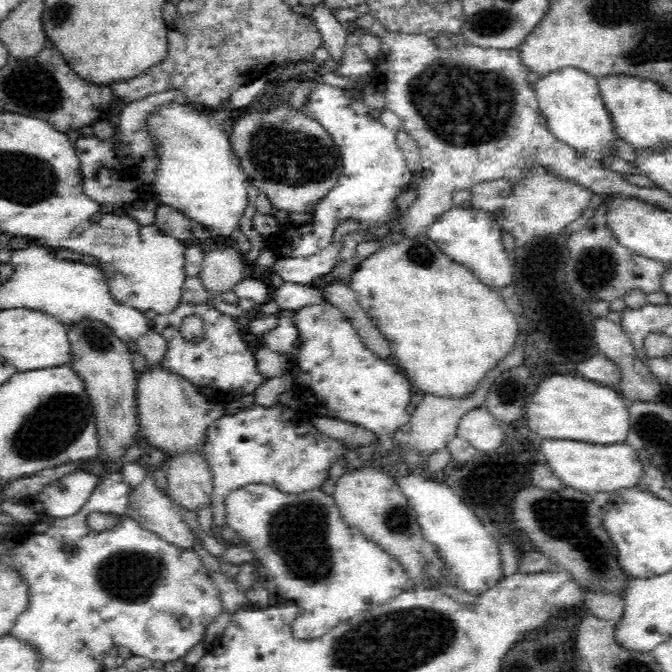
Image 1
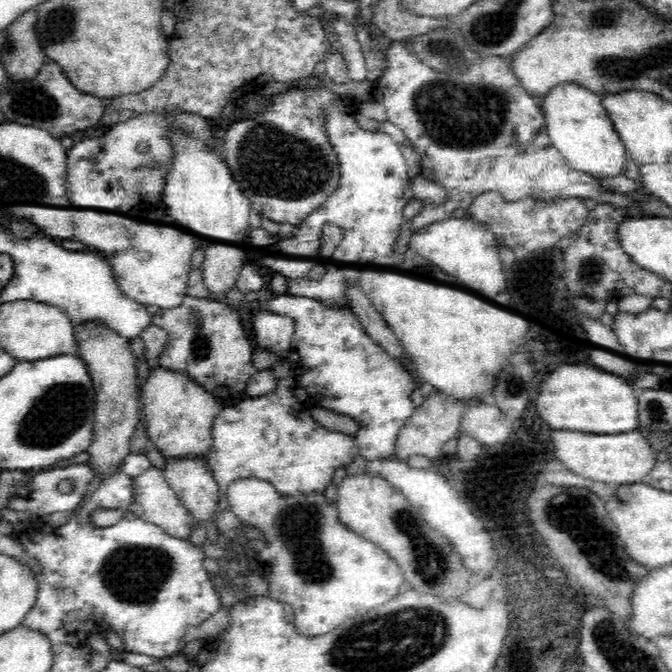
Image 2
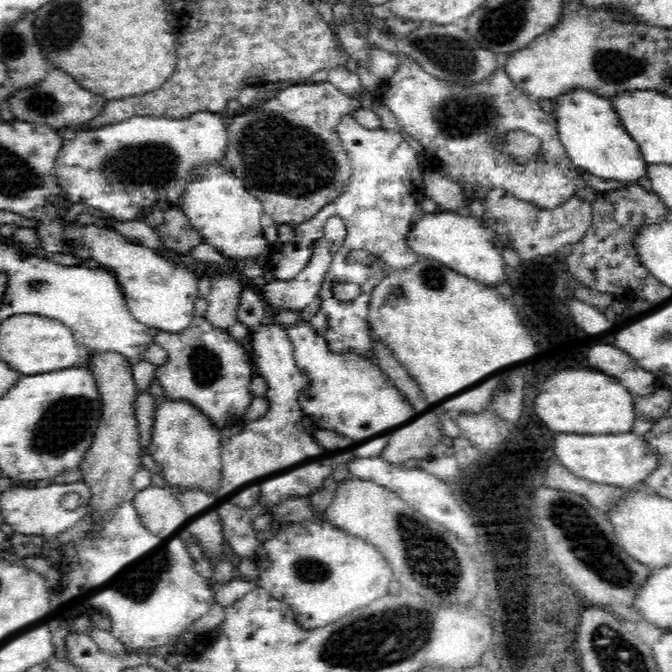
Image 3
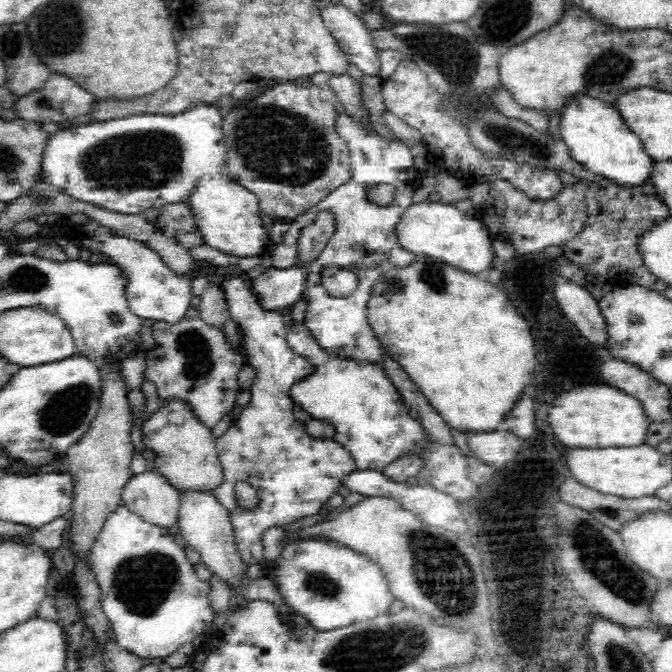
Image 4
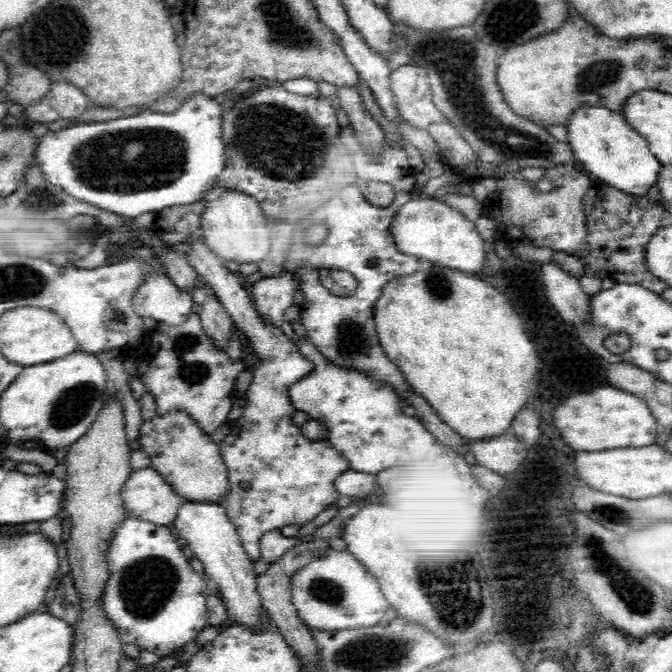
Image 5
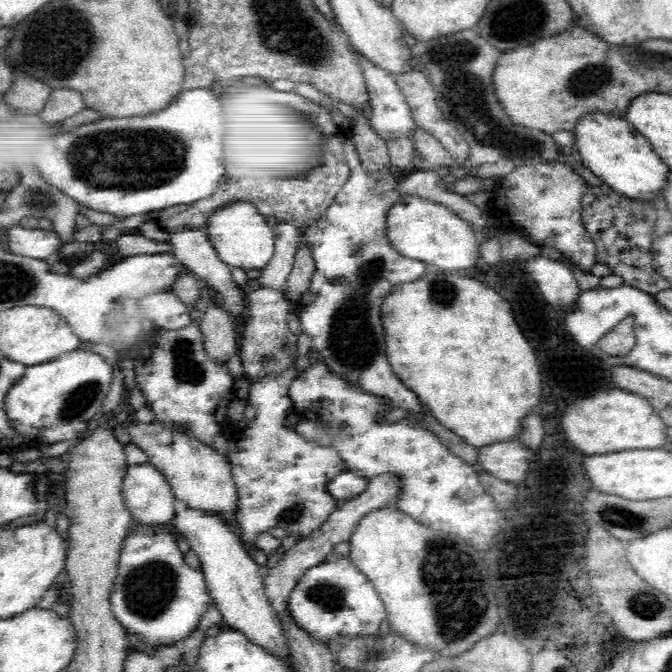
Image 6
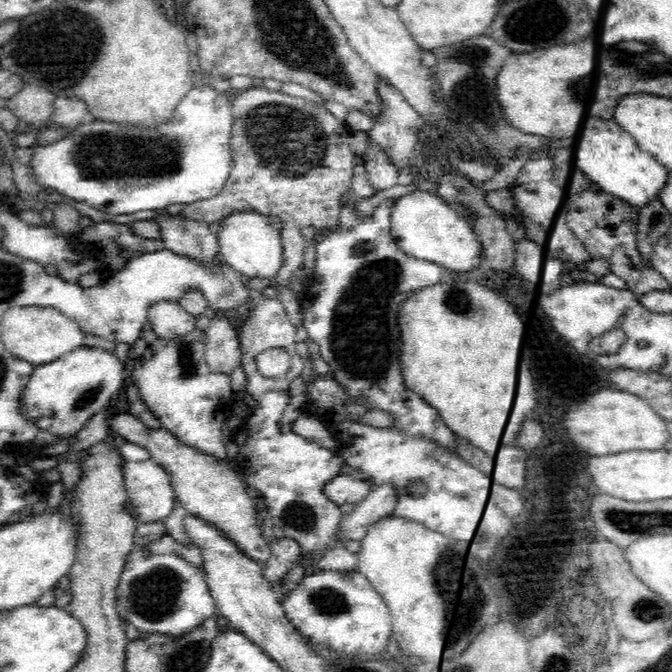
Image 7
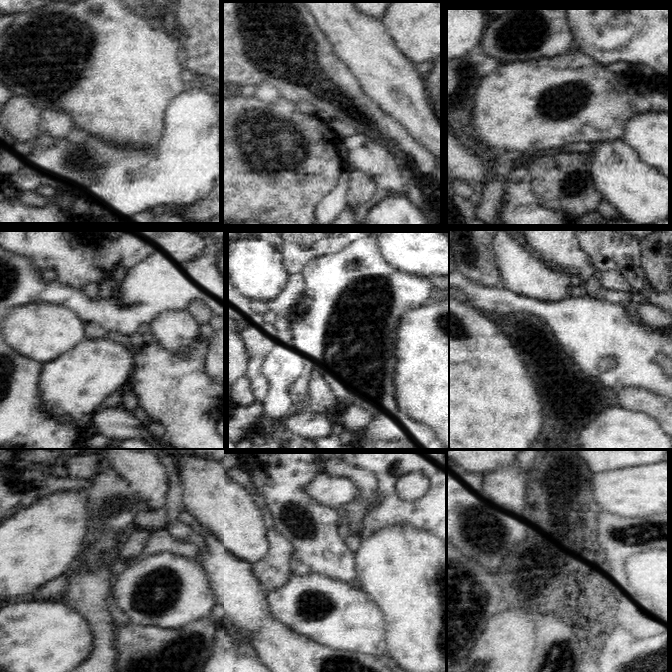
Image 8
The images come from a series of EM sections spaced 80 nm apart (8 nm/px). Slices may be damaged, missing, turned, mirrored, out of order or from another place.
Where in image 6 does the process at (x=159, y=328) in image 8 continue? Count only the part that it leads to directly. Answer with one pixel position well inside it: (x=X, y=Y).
(x=164, y=308)

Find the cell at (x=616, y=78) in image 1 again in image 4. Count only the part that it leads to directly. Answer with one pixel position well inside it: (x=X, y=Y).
(x=671, y=129)

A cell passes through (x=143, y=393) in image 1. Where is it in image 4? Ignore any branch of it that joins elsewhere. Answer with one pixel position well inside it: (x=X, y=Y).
(x=186, y=454)

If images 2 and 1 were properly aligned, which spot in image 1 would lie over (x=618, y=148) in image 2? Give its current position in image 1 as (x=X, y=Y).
(x=620, y=140)

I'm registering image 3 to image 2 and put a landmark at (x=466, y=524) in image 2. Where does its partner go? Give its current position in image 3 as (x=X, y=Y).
(x=459, y=519)

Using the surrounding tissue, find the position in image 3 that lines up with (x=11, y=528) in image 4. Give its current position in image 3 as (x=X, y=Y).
(x=17, y=539)

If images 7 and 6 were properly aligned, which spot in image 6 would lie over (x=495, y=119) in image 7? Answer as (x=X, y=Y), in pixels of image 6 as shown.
(x=486, y=117)

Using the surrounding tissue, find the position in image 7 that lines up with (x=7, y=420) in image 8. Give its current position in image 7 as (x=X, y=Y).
(x=6, y=420)

